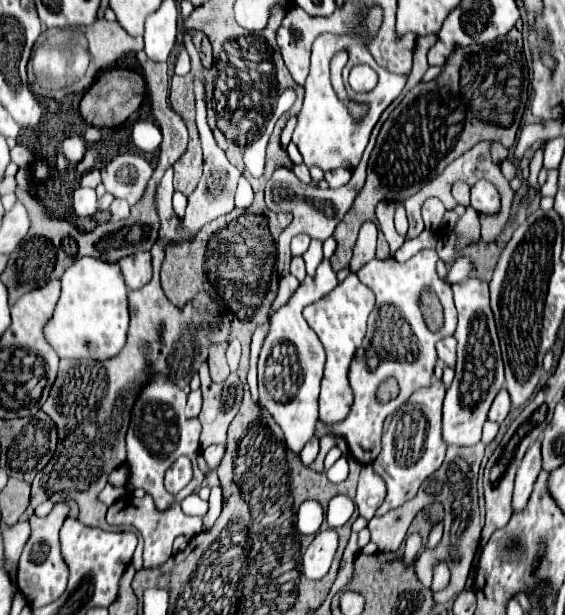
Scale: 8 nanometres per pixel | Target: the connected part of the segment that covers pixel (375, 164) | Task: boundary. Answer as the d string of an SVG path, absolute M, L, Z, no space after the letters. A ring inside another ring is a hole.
M522 20L514 28L488 44L474 44L454 50L444 72L432 82L420 82L414 86L404 100L394 108L386 120L378 144L368 162L368 178L364 188L358 192L352 208L346 212L344 220L336 226L336 252L330 262L334 270L348 268L352 258L352 248L356 242L358 228L362 222L372 221L378 228L376 257L384 260L389 257L390 248L381 232L375 214L378 202L398 202L416 194L426 182L436 178L452 160L462 156L474 144L482 140L498 140L506 148L514 146L516 132L522 120L522 112L528 100L528 76L526 60L522 54ZM468 60L468 104L460 84L460 68ZM452 78L452 88L450 88Z

